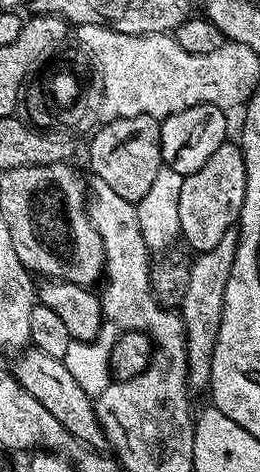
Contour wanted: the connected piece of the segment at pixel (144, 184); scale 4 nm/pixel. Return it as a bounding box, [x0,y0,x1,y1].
[89,115,163,203]

